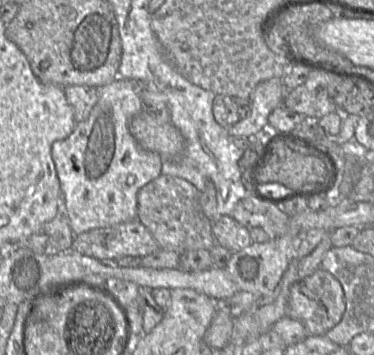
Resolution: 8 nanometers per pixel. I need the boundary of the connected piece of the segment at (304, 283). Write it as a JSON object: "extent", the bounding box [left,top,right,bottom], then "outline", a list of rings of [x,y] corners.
{"extent":[286,267,345,336],"outline":[[[320,267],[291,286],[286,316],[301,322],[308,335],[320,336],[325,335],[341,321],[345,308],[345,296],[340,282]]]}

